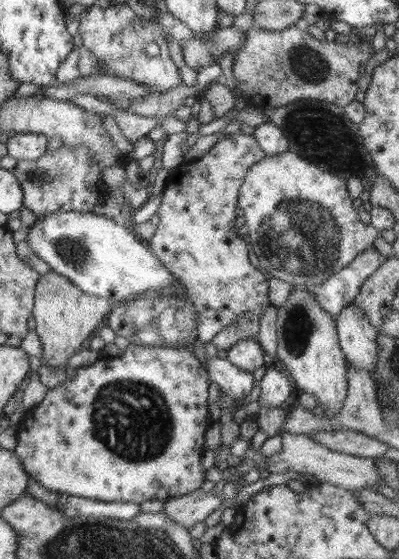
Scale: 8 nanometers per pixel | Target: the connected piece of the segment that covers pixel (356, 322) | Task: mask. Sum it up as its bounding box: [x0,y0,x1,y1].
[335,302,379,373]

